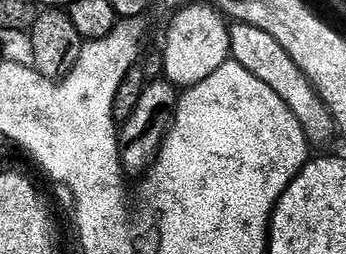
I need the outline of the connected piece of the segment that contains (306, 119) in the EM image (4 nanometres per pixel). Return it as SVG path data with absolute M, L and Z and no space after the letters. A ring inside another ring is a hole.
M236 24L229 31L228 46L231 59L235 64L245 68L254 78L258 78L258 82L268 86L292 111L297 123L304 126L315 122L315 108L318 108L316 92L313 91L308 79L300 73L295 62L287 56L280 46L277 44L269 46L265 37L249 24Z

